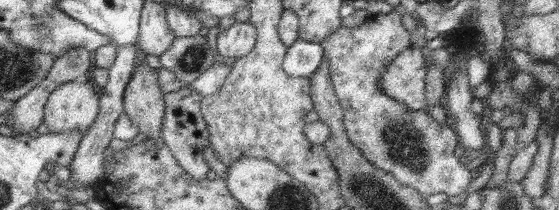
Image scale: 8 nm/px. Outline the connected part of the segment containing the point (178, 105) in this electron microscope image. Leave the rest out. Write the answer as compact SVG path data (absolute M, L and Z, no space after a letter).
M189 84L179 91L164 93L165 121L163 121L163 131L160 137L169 146L171 155L178 161L178 164L191 177L198 180L207 178L206 175L211 170L203 158L203 149L209 147L210 143L206 122L200 110L202 98L202 95L192 89Z

